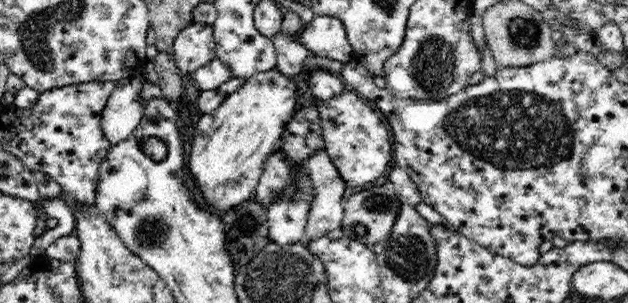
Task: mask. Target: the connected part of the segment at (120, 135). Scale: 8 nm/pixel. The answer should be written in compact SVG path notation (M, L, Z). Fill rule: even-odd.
M143 75L119 80L105 104L101 129L111 145L127 140L139 126L144 116L145 103L141 96L141 86L147 82Z

